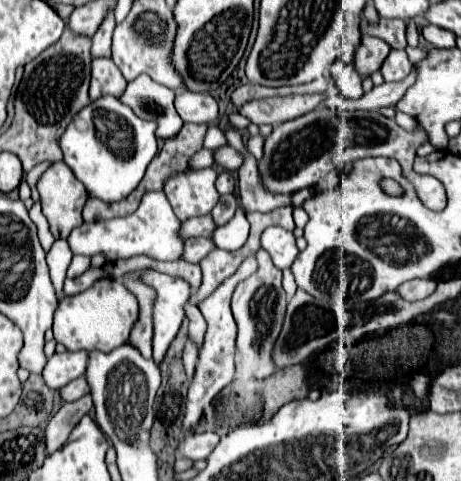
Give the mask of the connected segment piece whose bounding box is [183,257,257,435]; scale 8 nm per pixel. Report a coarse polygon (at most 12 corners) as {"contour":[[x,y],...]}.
{"contour":[[247,257],[199,311],[207,321],[183,435],[195,433],[205,409],[233,381],[235,287],[257,269]]}

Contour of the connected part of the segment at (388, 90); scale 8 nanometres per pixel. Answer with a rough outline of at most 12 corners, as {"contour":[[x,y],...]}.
{"contour":[[415,67],[399,83],[373,87],[361,99],[341,99],[337,109],[395,107],[415,83]]}

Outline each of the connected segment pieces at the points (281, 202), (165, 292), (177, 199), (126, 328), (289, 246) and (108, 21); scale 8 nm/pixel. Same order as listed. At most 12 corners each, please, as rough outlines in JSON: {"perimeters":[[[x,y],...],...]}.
{"perimeters":[[[245,157],[239,195],[245,211],[293,207],[291,197],[271,193],[259,179],[257,160]],[[155,269],[153,359],[161,365],[185,319],[187,281]],[[187,169],[163,191],[179,217],[219,203],[215,169]],[[115,279],[63,297],[57,343],[111,351],[139,319],[137,297]],[[279,227],[263,231],[261,247],[279,269],[299,255],[295,235]],[[105,17],[93,35],[93,57],[111,57],[115,17]]]}

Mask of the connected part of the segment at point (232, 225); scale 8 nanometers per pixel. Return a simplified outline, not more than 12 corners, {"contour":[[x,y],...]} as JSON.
{"contour":[[239,209],[213,233],[215,245],[239,249],[249,237],[249,221]]}

